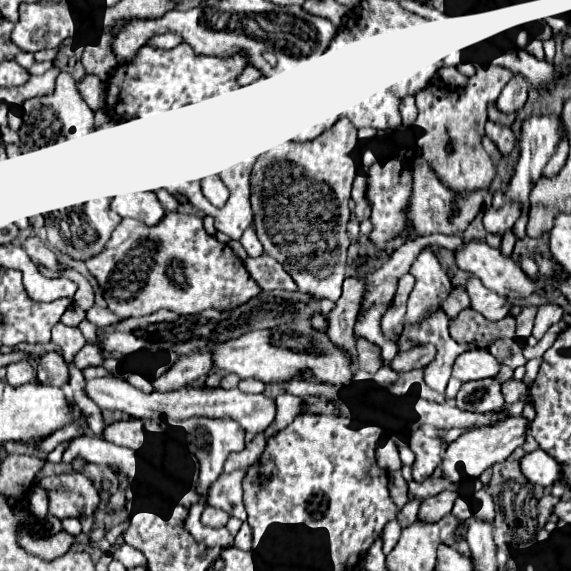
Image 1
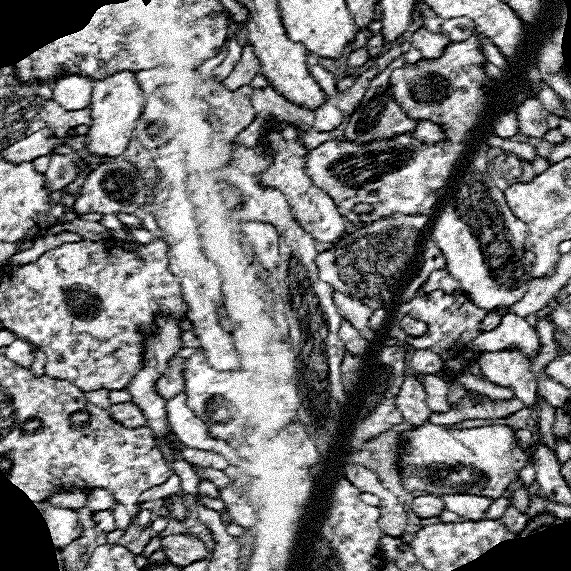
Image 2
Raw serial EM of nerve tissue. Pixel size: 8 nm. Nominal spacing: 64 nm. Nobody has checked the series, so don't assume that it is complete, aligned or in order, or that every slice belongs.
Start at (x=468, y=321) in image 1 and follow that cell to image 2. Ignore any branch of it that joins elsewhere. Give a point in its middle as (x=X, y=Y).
(x=232, y=112)

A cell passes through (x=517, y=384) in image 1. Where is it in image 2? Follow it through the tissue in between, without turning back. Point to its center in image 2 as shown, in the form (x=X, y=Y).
(x=150, y=80)

